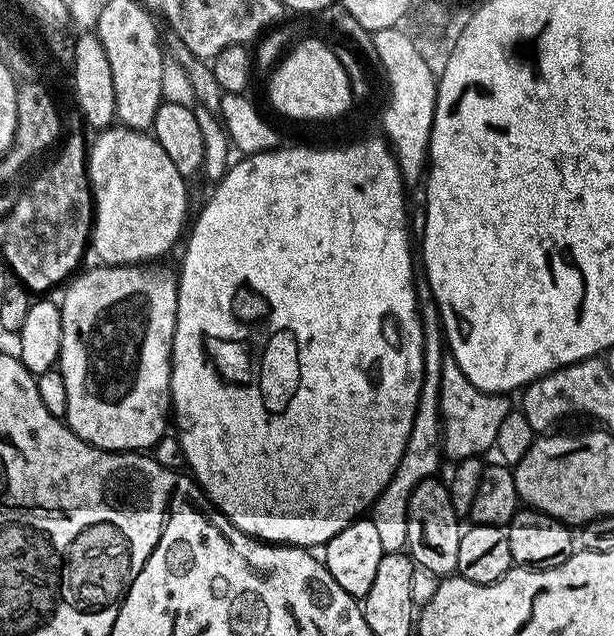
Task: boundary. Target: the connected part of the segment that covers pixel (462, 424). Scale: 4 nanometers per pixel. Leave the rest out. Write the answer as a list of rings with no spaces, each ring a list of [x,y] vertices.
[[[444,360],[443,370],[440,372],[440,393],[439,393],[439,419],[442,425],[442,456],[452,461],[464,461],[466,457],[479,457],[483,452],[494,450],[495,440],[497,439],[497,430],[501,428],[501,423],[505,419],[505,415],[513,412],[511,405],[512,398],[502,393],[486,393],[477,387],[473,387],[473,383],[469,383],[469,379],[465,379],[465,375],[461,371],[461,367],[457,367],[457,363],[453,360]]]

